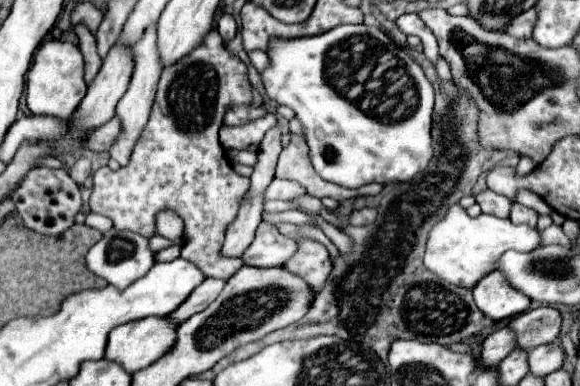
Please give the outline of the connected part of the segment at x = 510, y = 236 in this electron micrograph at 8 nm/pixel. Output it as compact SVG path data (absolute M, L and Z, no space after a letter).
M454 204L452 208L448 208L446 216L442 216L442 220L434 224L434 228L428 234L424 266L450 284L474 288L474 284L482 276L490 274L490 268L494 268L494 260L498 260L502 252L506 250L530 252L538 248L538 244L540 234L534 228L516 226L508 218L496 218L488 214L470 218L460 204Z

